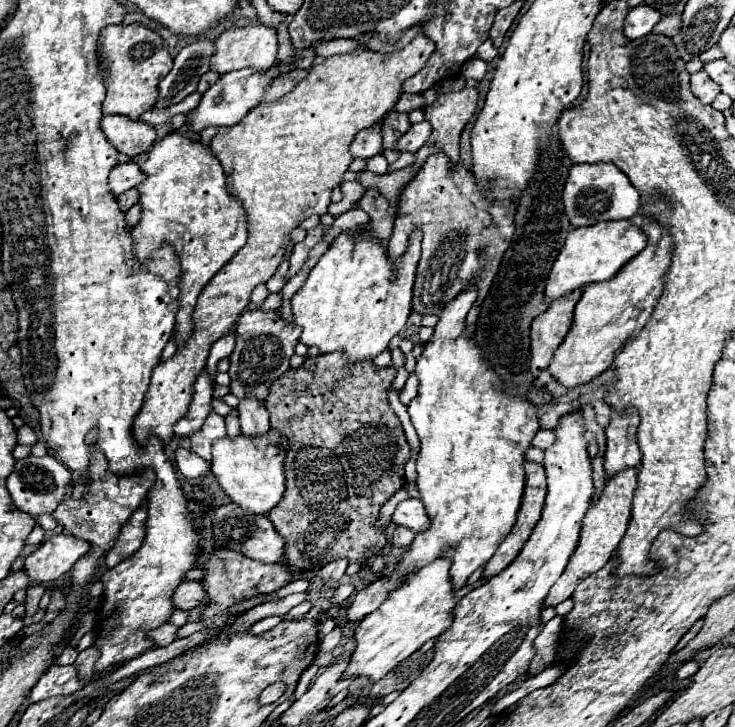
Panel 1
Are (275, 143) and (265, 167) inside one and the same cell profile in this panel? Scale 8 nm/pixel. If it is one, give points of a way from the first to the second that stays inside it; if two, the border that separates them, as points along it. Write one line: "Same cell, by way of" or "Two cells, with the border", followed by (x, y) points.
Same cell, by way of (267, 155)

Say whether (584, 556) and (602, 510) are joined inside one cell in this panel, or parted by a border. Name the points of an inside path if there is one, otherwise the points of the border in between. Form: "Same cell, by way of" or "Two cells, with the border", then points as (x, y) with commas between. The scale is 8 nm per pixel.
Same cell, by way of (597, 532)

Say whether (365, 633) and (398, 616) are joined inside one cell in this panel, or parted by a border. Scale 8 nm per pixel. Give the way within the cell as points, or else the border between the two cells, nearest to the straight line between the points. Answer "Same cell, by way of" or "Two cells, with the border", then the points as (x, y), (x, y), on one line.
Same cell, by way of (381, 627)

